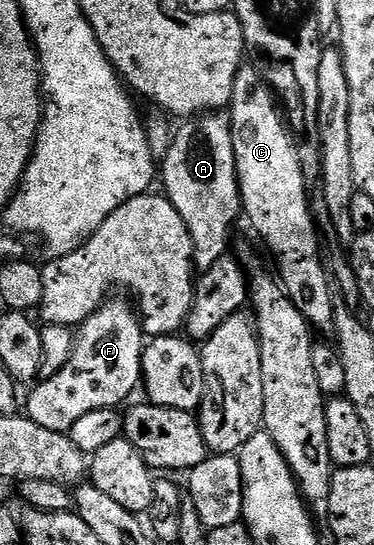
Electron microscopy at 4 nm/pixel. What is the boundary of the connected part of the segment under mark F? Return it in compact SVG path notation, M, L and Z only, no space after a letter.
M115 299L105 301L99 311L80 324L75 334L70 363L66 363L54 379L40 381L28 397L26 416L38 423L38 427L46 427L46 431L71 434L74 423L78 423L82 415L123 406L142 381L140 360L144 354L146 334L129 302L127 305Z

